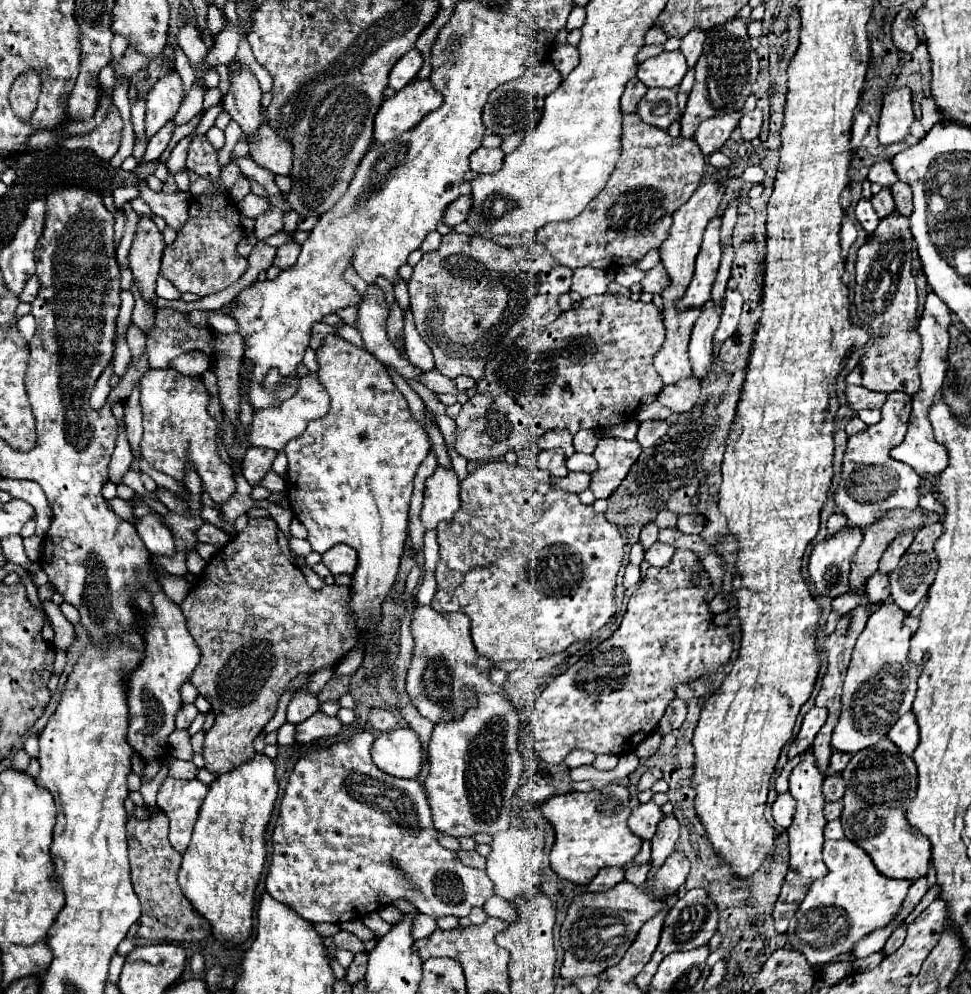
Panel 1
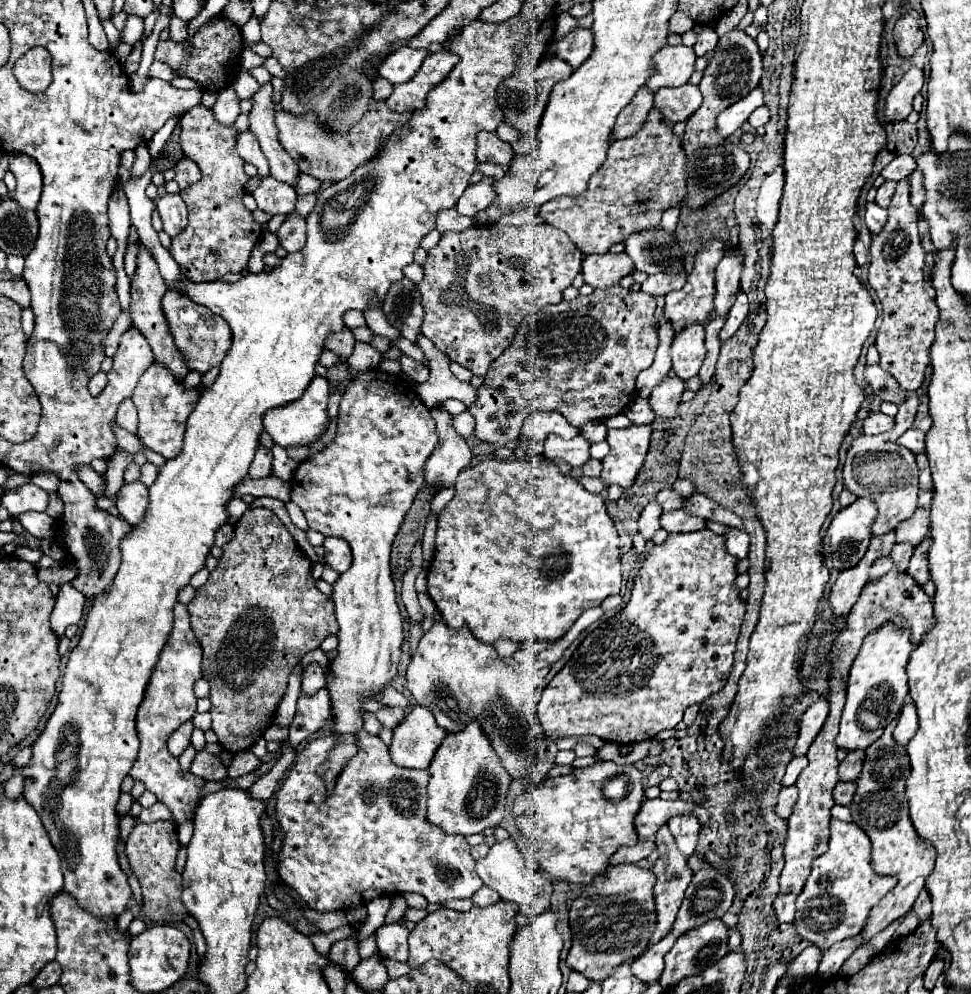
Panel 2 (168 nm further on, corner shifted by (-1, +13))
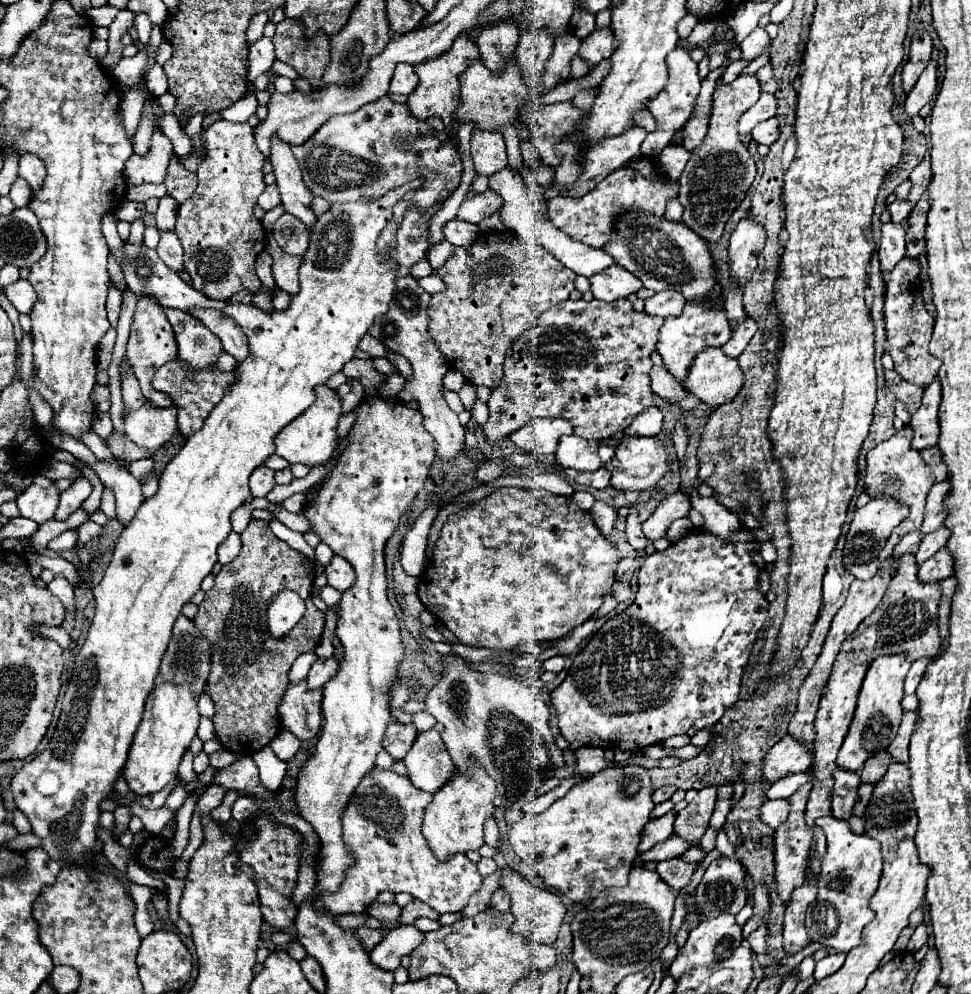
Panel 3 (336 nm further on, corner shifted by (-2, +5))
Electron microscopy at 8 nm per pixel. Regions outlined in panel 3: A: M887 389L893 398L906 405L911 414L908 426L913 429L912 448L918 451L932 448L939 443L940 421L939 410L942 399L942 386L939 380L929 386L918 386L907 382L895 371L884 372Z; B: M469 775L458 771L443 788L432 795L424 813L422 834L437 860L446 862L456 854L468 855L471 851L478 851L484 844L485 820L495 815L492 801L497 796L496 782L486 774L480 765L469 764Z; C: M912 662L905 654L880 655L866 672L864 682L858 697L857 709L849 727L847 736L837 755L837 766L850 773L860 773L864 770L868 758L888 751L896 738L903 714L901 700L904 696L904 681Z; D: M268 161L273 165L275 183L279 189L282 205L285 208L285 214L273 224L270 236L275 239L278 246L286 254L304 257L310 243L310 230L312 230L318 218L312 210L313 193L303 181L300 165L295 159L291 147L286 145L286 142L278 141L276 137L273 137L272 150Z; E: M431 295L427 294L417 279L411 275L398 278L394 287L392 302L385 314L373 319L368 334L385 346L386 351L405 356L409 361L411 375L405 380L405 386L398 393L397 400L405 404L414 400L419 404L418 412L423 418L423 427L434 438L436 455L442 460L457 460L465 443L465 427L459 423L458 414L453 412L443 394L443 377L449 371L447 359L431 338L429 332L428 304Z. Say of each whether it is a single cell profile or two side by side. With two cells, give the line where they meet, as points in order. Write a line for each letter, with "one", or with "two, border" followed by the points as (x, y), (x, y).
A: two, border (926, 387), (921, 396), (920, 404), (912, 415)
B: one
C: one
D: two, border (285, 212), (287, 211), (296, 217), (309, 230)
E: one

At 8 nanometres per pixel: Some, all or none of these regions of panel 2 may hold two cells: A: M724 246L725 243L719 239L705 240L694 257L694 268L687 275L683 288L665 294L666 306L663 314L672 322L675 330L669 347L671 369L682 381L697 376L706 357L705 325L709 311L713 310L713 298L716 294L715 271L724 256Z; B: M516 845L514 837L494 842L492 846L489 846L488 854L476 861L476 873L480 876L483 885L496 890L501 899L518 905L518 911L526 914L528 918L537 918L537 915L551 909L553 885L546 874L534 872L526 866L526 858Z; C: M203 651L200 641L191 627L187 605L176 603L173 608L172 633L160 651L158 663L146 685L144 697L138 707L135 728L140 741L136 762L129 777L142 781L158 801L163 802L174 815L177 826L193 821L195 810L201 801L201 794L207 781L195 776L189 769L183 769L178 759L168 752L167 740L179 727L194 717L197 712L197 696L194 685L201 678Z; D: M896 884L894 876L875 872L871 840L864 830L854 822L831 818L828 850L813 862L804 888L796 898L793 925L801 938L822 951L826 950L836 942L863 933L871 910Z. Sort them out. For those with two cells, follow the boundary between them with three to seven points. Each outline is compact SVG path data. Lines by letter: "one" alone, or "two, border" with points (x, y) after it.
A: two, border (704, 325), (697, 321), (692, 321), (675, 331)
B: one
C: one
D: one

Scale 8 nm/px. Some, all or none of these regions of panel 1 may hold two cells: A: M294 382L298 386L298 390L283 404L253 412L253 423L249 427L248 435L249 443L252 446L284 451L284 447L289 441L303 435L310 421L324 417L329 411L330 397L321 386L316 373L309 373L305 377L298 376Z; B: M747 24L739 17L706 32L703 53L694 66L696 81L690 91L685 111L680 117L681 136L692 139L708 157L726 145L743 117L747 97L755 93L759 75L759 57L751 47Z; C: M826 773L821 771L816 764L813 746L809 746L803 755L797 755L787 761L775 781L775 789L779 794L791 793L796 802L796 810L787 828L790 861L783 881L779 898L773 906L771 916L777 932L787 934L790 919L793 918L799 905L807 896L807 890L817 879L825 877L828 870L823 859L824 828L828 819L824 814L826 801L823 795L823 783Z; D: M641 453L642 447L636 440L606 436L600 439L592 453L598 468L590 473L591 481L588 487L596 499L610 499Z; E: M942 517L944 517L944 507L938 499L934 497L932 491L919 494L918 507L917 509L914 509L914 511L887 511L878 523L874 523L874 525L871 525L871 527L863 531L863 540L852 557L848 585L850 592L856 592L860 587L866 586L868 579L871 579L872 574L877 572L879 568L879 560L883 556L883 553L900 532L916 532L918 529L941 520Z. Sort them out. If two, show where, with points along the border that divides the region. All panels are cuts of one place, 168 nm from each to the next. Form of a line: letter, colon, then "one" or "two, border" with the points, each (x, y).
A: one
B: two, border (741, 111), (723, 113), (707, 118), (697, 127), (694, 132), (694, 139)
C: two, border (802, 755), (789, 775), (788, 791)
D: one
E: two, border (918, 506), (927, 511), (933, 511), (940, 518)

